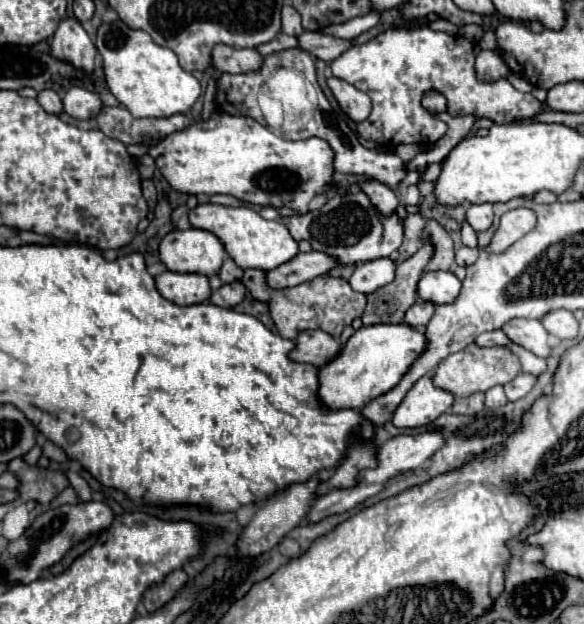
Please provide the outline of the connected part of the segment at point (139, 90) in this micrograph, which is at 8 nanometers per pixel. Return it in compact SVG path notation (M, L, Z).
M116 20L102 24L96 36L96 48L104 62L104 74L110 92L124 104L134 118L164 118L174 114L188 114L202 94L200 82L186 72L172 50L152 42L142 30L132 30Z

